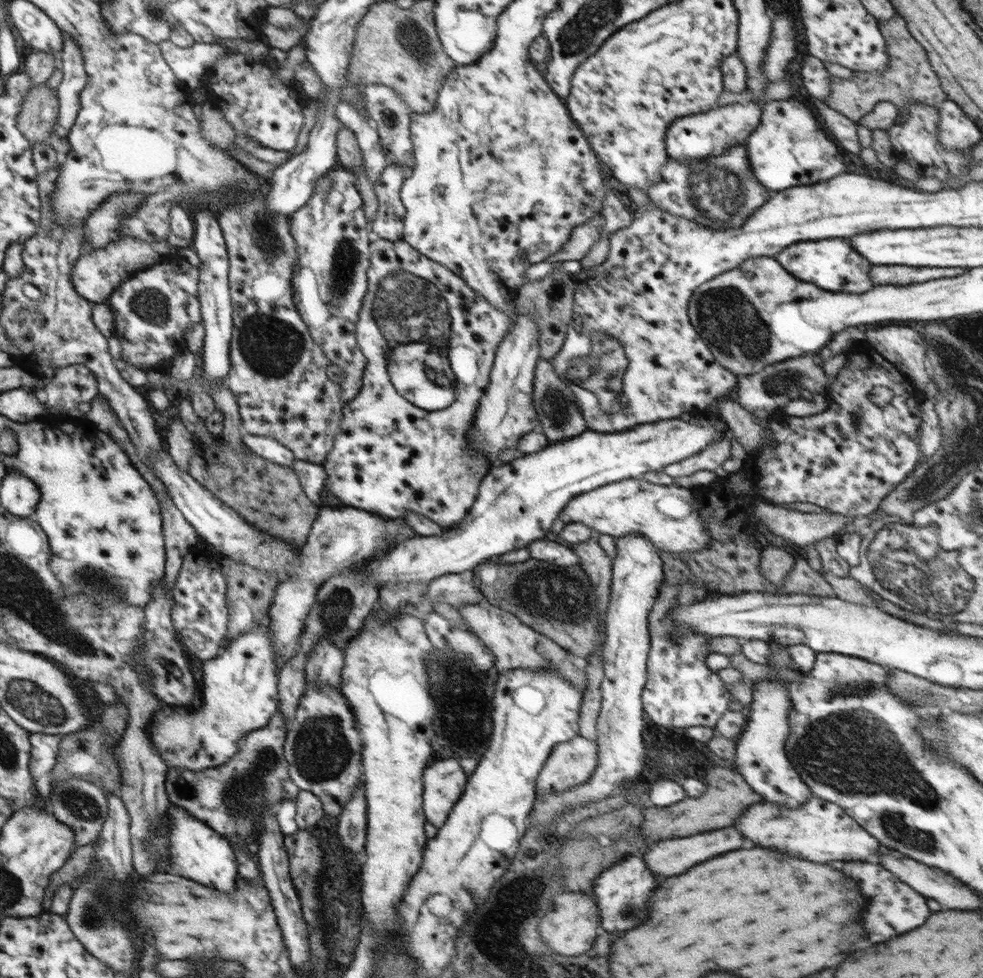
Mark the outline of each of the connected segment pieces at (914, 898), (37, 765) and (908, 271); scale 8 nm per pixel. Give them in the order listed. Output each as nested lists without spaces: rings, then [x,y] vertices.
[[[856,861],[842,864],[842,872],[860,884],[860,892],[868,900],[868,910],[864,916],[864,928],[870,942],[882,942],[892,936],[910,932],[926,922],[930,916],[926,898],[918,894],[909,884],[902,882],[893,872],[875,861]]]
[[[35,732],[32,740],[32,775],[40,796],[47,798],[51,793],[48,775],[58,762],[61,735]]]
[[[871,266],[870,279],[874,287],[879,285],[911,285],[930,280],[952,278],[964,274],[964,268],[902,268],[896,266]]]

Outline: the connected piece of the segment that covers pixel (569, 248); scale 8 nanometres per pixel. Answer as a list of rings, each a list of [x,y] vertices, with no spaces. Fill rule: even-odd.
[[[600,216],[580,226],[575,226],[573,233],[570,235],[565,246],[562,247],[562,250],[543,260],[550,263],[558,261],[580,261],[590,248],[596,244],[604,225],[605,220]]]

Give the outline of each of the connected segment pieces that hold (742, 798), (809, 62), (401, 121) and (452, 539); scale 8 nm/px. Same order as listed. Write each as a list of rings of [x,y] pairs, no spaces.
[[[714,767],[706,772],[703,783],[705,791],[702,796],[696,797],[696,800],[694,797],[686,797],[679,803],[670,806],[647,806],[643,809],[645,819],[641,831],[647,840],[661,841],[708,832],[708,828],[710,830],[726,828],[730,824],[734,824],[750,805],[763,802],[762,796],[746,782],[736,768]]]
[[[807,55],[802,64],[800,80],[812,97],[827,104],[827,94],[830,94],[831,89],[831,75],[826,71],[823,60]]]
[[[367,84],[363,92],[365,93],[365,108],[367,108],[369,118],[377,127],[383,153],[387,156],[388,162],[404,168],[406,179],[410,178],[414,170],[414,145],[412,145],[412,133],[410,133],[411,110],[406,106],[402,97],[387,86]]]
[[[693,414],[687,417],[672,418],[670,420],[660,420],[654,423],[640,424],[632,429],[618,433],[604,434],[586,431],[580,434],[580,436],[575,436],[574,438],[568,440],[546,445],[542,450],[539,450],[534,454],[524,455],[522,457],[518,457],[516,460],[511,460],[507,463],[504,462],[502,465],[496,465],[490,468],[490,470],[488,470],[488,472],[482,478],[482,482],[479,484],[478,494],[476,495],[468,514],[464,517],[464,520],[461,520],[461,522],[458,524],[459,527],[443,533],[442,536],[415,535],[412,538],[407,538],[406,540],[399,542],[395,547],[392,548],[392,550],[390,550],[389,553],[386,553],[379,559],[370,561],[367,564],[367,572],[369,572],[369,576],[373,578],[373,582],[377,584],[378,589],[385,586],[385,584],[398,584],[399,582],[403,582],[404,584],[412,584],[413,582],[427,584],[427,582],[429,583],[431,580],[448,573],[470,573],[477,564],[495,557],[496,555],[503,555],[507,552],[513,551],[514,549],[525,548],[535,540],[549,537],[549,535],[551,535],[551,528],[552,524],[554,524],[554,520],[556,520],[560,512],[562,512],[562,509],[575,496],[581,495],[585,492],[593,491],[595,488],[602,487],[605,484],[610,484],[611,482],[618,482],[629,478],[641,478],[645,472],[654,472],[655,470],[662,471],[664,467],[688,458],[690,455],[693,455],[694,453],[701,451],[703,448],[706,448],[706,446],[709,444],[715,443],[720,439],[725,439],[729,430],[730,428],[728,428],[728,424],[726,424],[723,419],[710,419],[702,414]]]

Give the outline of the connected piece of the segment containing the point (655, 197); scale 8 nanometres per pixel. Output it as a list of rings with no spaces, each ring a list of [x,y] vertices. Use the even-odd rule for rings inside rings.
[[[745,144],[734,145],[726,153],[714,157],[707,156],[704,160],[682,160],[680,163],[680,160],[674,160],[670,157],[668,163],[660,171],[660,181],[646,190],[646,194],[649,196],[649,200],[654,202],[660,210],[670,212],[674,216],[682,216],[682,218],[692,220],[702,226],[714,228],[739,227],[754,210],[758,210],[772,195],[770,190],[767,190],[754,179],[748,158]]]

